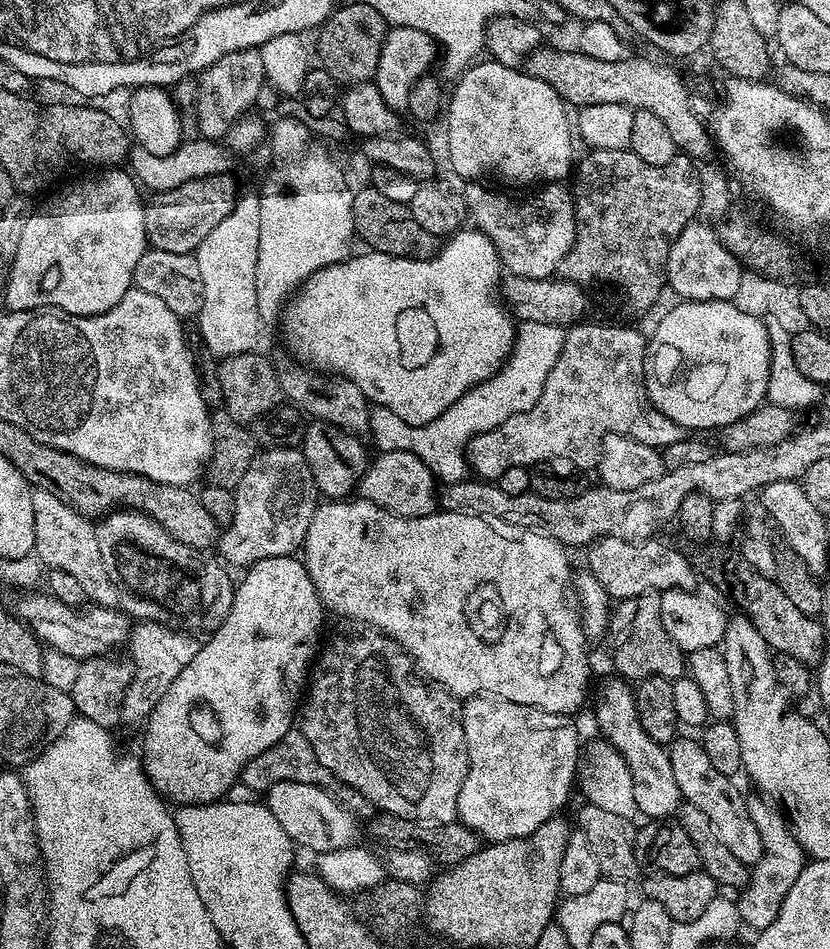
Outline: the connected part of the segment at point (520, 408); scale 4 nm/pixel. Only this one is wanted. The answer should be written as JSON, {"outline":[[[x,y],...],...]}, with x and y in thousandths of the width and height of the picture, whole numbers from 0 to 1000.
{"outline":[[[630,339],[623,345],[622,358],[617,362],[617,371],[604,384],[598,395],[565,409],[547,428],[542,428],[528,440],[512,445],[502,451],[490,443],[480,440],[467,430],[449,429],[443,435],[443,455],[454,468],[458,476],[487,474],[508,483],[527,507],[536,511],[551,510],[553,506],[565,505],[566,494],[561,473],[566,465],[586,453],[595,453],[610,440],[619,440],[619,436],[629,436],[653,419],[653,411],[658,407],[658,398],[663,390],[667,390],[667,381],[672,381],[672,373],[677,373],[677,360],[681,347],[672,341],[653,339]]]}

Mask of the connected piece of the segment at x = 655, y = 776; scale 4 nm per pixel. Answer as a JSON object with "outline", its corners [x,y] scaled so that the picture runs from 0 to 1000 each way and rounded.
{"outline":[[[737,710],[734,717],[728,717],[723,721],[723,726],[717,726],[716,738],[718,733],[718,763],[723,766],[722,774],[727,779],[731,780],[733,783],[739,784],[742,788],[743,795],[752,800],[754,807],[759,807],[759,820],[761,821],[761,827],[764,828],[764,845],[766,846],[767,857],[781,864],[805,864],[806,862],[813,861],[819,855],[819,849],[822,846],[822,840],[819,834],[817,832],[817,824],[812,824],[812,811],[807,808],[807,799],[805,798],[805,789],[801,785],[795,784],[788,778],[783,778],[783,773],[778,773],[778,769],[773,769],[773,761],[769,761],[769,748],[766,747],[766,731],[763,722],[758,718],[748,714],[746,711]]]}

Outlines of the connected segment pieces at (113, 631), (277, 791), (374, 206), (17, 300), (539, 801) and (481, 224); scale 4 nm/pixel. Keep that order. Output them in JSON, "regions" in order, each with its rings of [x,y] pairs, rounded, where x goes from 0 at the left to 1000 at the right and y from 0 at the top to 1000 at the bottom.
{"regions":[[[[29,626],[25,628],[29,628],[24,632],[24,638],[20,639],[20,641],[17,641],[18,648],[23,650],[23,652],[28,653],[30,658],[34,659],[35,662],[39,663],[40,666],[42,666],[46,673],[48,673],[49,677],[52,677],[61,686],[65,687],[73,687],[76,691],[87,691],[92,695],[99,697],[99,695],[107,695],[108,693],[113,693],[114,691],[130,691],[131,689],[139,688],[135,687],[139,685],[140,682],[143,681],[143,679],[153,680],[157,674],[157,653],[153,648],[143,640],[139,641],[123,641],[119,639],[88,639],[84,636],[77,636],[72,632],[66,632],[63,628],[59,628],[57,626],[49,626],[49,628],[34,628],[39,626]]],[[[335,824],[323,830],[320,846],[325,858],[335,862],[335,870],[345,875],[353,890],[372,894],[376,900],[384,900],[393,896],[407,896],[430,888],[429,880],[436,877],[431,869],[431,861],[407,846],[390,830],[384,830],[369,824]]],[[[446,196],[430,197],[424,204],[424,229],[427,230],[427,246],[443,256],[442,260],[451,266],[470,268],[490,274],[517,274],[528,264],[528,251],[512,242],[499,231],[495,218],[481,215],[455,204]]],[[[128,177],[116,185],[106,185],[99,190],[87,192],[65,203],[58,211],[54,219],[48,219],[35,227],[30,240],[27,242],[27,255],[22,255],[22,268],[12,276],[8,283],[8,296],[6,308],[2,311],[5,325],[12,329],[42,329],[45,327],[63,327],[78,329],[87,333],[116,333],[135,326],[147,316],[147,312],[160,302],[160,289],[165,282],[166,274],[178,263],[178,252],[176,251],[173,209],[170,209],[170,199],[163,187],[155,180],[147,177]]],[[[587,731],[563,734],[558,739],[554,751],[557,752],[557,769],[561,773],[564,815],[561,816],[561,824],[557,824],[557,832],[552,837],[549,859],[553,867],[561,869],[566,875],[571,875],[575,881],[588,887],[618,885],[619,883],[629,883],[634,879],[643,879],[643,875],[648,875],[648,870],[653,870],[653,866],[658,866],[663,861],[676,855],[675,850],[683,845],[689,830],[692,835],[692,823],[695,821],[696,806],[701,800],[701,779],[699,780],[693,765],[688,763],[690,760],[682,754],[673,754],[666,750],[655,750],[651,746],[629,744],[613,738],[600,738]]],[[[564,192],[558,195],[557,205],[565,229],[573,231],[572,239],[582,244],[586,251],[596,259],[602,270],[604,279],[616,290],[629,293],[669,292],[675,286],[677,272],[687,263],[694,250],[694,213],[688,201],[680,199],[681,195],[666,192],[647,197],[637,207],[616,207],[612,202],[601,202],[598,198],[587,198],[583,192]]]]}

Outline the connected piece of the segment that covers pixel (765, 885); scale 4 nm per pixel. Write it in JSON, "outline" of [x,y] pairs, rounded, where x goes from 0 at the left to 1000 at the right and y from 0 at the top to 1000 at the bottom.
{"outline":[[[911,842],[916,843],[901,843],[901,857],[904,862],[908,862],[908,870],[913,870],[913,879],[918,879],[920,899],[911,910],[905,911],[901,930],[889,944],[892,968],[900,977],[902,974],[906,980],[928,976],[928,972],[937,967],[937,959],[942,959],[942,950],[947,942],[952,942],[952,934],[961,929],[961,921],[966,921],[971,909],[969,894],[960,887],[946,857],[924,842]]]}

